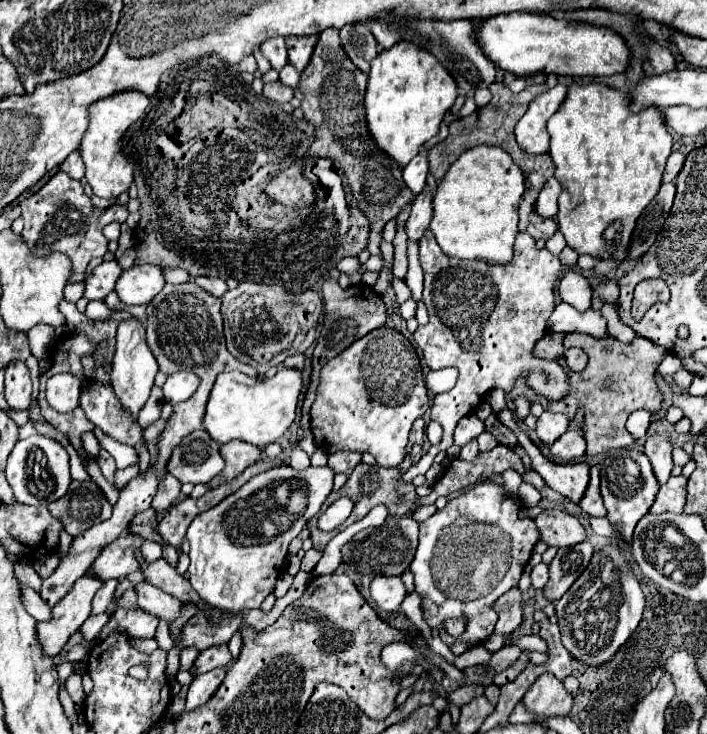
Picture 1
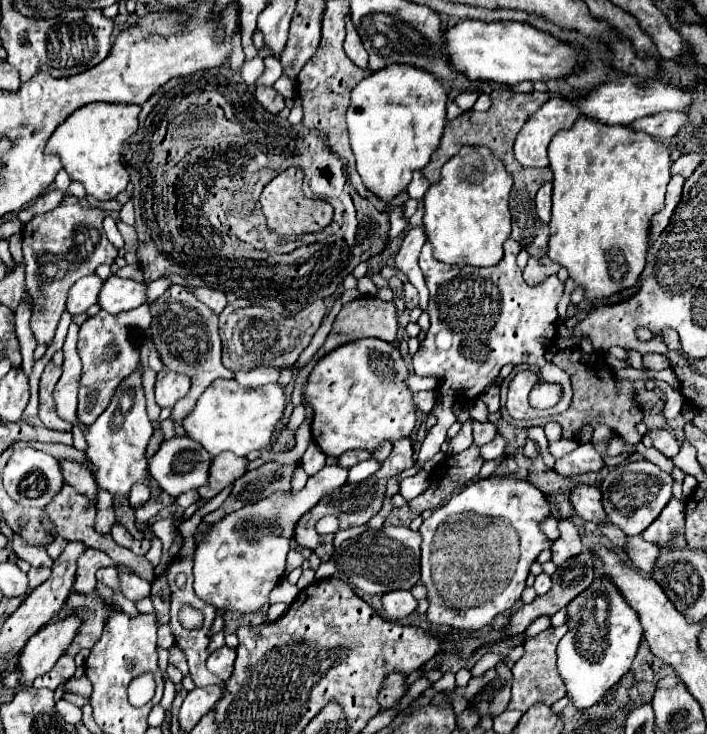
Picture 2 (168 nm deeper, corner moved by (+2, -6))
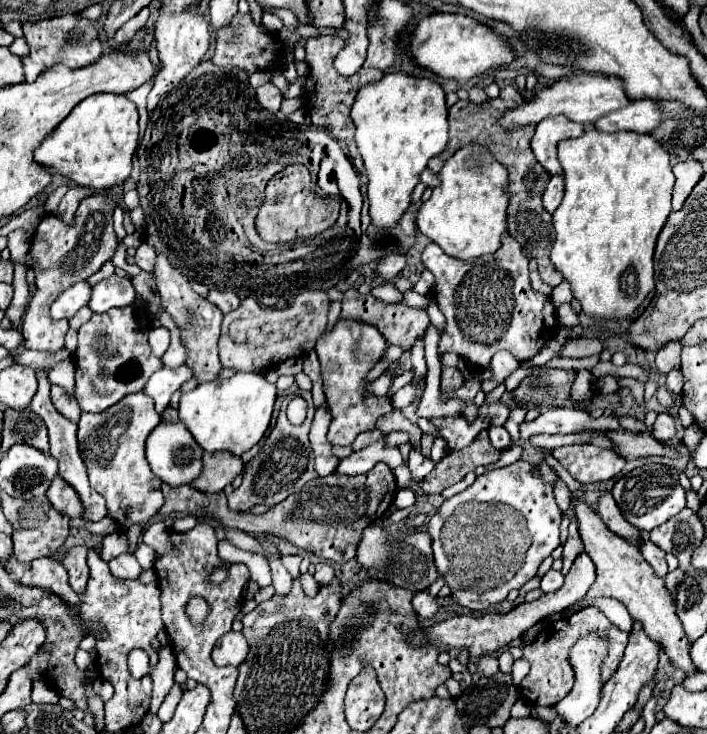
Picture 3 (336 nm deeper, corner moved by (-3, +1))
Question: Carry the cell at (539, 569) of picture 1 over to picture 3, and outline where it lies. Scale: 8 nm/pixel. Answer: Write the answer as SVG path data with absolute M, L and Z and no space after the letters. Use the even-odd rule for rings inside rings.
M550 570L544 578L542 578L542 584L540 584L540 588L544 590L544 592L552 592L552 590L558 590L560 586L562 586L562 582L564 582L564 576L562 576L562 572L556 572L556 570Z

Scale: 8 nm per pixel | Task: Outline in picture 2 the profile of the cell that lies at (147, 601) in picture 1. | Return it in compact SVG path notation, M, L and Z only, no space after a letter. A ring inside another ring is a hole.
M119 571L119 587L121 587L121 593L131 601L137 601L149 595L151 591L151 583L145 583L145 579L133 575L131 571Z

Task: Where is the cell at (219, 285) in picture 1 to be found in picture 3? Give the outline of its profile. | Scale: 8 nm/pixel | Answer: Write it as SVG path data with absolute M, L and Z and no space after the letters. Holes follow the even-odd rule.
M210 290L208 292L208 302L212 302L214 306L218 306L224 314L228 314L230 310L238 308L240 304L240 298L234 294L234 292L220 292L220 290Z

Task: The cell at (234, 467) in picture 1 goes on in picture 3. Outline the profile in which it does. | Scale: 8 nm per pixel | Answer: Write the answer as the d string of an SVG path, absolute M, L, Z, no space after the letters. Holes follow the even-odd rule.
M214 452L204 454L206 468L202 470L202 476L194 480L194 488L202 492L220 492L224 486L232 484L232 480L242 472L244 462L240 456L234 456L232 452Z

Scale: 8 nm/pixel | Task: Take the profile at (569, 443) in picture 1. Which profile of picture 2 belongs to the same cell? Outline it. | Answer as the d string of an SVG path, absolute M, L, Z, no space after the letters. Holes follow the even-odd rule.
M591 443L579 445L573 453L557 459L557 463L555 463L555 471L563 477L591 473L591 471L599 471L603 467L605 467L605 461L603 461L601 453L597 453L597 449Z

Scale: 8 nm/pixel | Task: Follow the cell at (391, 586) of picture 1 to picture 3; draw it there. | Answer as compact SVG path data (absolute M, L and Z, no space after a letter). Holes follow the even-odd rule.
M426 590L414 594L414 598L412 598L412 606L414 606L416 614L422 616L422 618L432 618L432 616L436 614L436 610L438 610L436 598L430 596Z

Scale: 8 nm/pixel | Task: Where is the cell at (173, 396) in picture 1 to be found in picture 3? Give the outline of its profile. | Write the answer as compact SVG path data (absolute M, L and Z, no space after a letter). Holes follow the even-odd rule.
M184 364L176 370L170 370L170 368L162 368L158 370L156 374L152 374L152 378L148 380L146 384L146 394L150 394L154 398L154 404L156 404L156 412L162 412L168 402L170 402L170 396L184 384L192 378L192 370Z

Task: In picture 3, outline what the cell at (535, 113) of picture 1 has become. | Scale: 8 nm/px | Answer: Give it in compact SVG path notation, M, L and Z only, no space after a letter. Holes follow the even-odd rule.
M548 116L536 126L530 148L536 160L546 168L548 174L552 176L562 174L558 156L556 156L556 144L564 138L582 136L582 132L584 132L584 126L578 122L572 122L566 116Z

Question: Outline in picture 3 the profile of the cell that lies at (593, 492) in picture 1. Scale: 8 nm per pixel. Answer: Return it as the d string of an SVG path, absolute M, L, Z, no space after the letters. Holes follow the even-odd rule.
M646 532L642 534L642 542L638 544L638 548L640 548L644 560L654 568L654 572L660 574L660 576L666 576L666 572L668 572L666 560L664 560L664 554L666 554L666 552L662 552L662 550L648 538Z

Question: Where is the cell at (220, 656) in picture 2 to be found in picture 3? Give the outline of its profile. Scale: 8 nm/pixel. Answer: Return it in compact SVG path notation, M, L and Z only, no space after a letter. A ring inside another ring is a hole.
M228 632L214 646L212 660L216 666L240 666L246 654L248 654L246 638L240 632Z

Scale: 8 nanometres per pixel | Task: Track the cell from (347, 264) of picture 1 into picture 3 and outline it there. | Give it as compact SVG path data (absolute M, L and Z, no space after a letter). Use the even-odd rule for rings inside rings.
M384 282L384 284L374 286L370 294L380 298L382 302L400 302L402 300L402 292L396 290L396 286L392 282Z

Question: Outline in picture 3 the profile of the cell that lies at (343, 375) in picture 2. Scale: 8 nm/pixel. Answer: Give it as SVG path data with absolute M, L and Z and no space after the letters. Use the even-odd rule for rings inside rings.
M338 320L332 332L322 334L316 344L316 354L322 366L324 394L326 404L332 414L332 422L328 428L328 442L338 446L350 446L360 432L372 430L376 420L394 410L392 398L388 396L370 396L370 382L366 380L372 366L384 356L388 342L384 336L370 324L356 324L354 320Z

